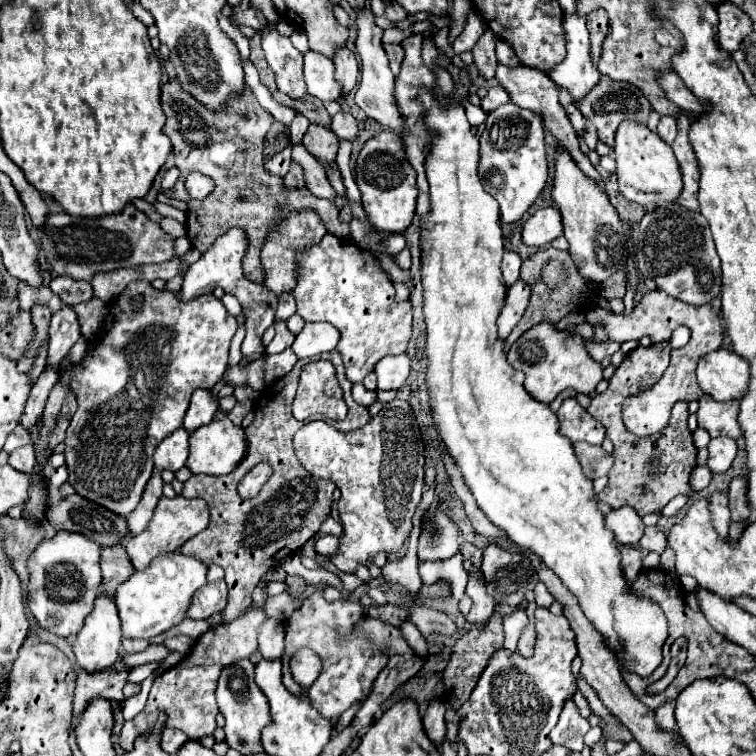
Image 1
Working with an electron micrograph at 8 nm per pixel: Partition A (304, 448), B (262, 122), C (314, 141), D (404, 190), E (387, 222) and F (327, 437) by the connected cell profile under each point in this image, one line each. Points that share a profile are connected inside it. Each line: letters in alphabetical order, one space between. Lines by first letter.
A F
B
C
D E

